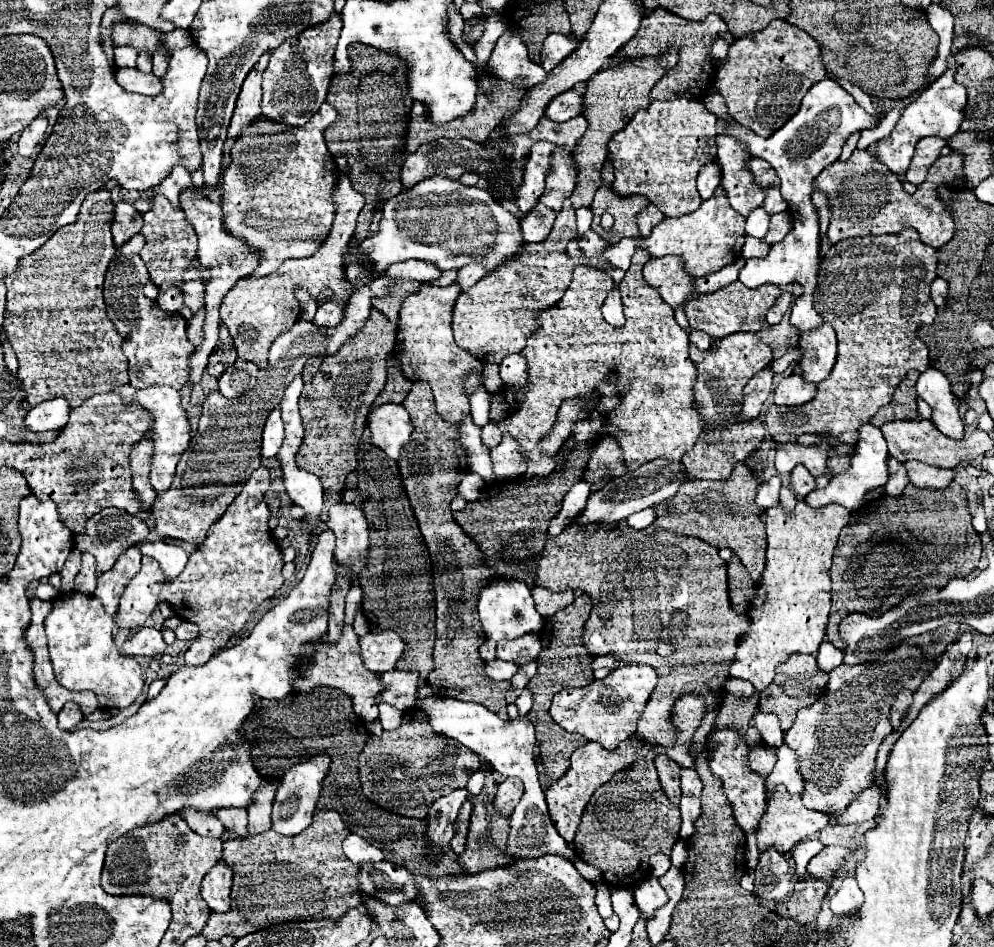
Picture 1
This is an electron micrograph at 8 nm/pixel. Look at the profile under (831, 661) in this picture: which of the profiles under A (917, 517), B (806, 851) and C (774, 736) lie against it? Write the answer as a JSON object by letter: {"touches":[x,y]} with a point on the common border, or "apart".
{"A":{"touches":[833,644]},"B":"apart","C":"apart"}

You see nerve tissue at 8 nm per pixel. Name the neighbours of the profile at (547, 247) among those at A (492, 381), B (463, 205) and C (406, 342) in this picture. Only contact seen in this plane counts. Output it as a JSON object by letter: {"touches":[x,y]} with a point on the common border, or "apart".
{"A":{"touches":[491,362]},"B":{"touches":[518,252]},"C":{"touches":[454,338]}}

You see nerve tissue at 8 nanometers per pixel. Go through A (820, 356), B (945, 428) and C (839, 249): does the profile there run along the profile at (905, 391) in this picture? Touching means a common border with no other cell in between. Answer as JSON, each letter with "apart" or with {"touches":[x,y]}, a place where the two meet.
{"A":"apart","B":{"touches":[916,384]},"C":{"touches":[895,391]}}

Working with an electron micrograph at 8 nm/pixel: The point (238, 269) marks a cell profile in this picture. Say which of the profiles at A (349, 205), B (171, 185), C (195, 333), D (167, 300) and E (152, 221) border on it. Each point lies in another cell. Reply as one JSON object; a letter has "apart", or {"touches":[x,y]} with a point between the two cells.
{"A":{"touches":[225,296]},"B":{"touches":[181,193]},"C":{"touches":[203,327]},"D":"apart","E":{"touches":[197,244]}}

